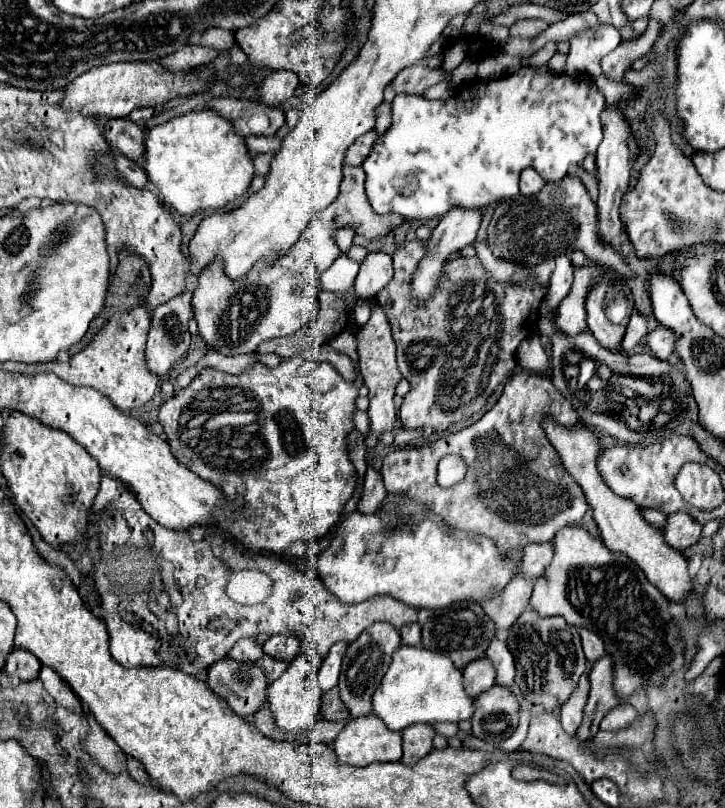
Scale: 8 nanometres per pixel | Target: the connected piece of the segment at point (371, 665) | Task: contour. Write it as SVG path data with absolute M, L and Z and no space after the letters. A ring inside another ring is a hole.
M374 622L348 646L346 656L342 660L338 688L340 688L340 698L346 704L352 718L370 714L372 694L378 688L382 676L386 674L386 670L390 666L390 658L398 646L400 646L400 632L398 632L398 628L394 628L392 624L386 624L386 622Z

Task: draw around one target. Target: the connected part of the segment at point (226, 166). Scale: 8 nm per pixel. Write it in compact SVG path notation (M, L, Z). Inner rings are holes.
M192 110L152 128L144 140L144 172L164 208L178 214L196 214L206 208L222 208L240 198L254 176L248 148L228 120L216 112Z

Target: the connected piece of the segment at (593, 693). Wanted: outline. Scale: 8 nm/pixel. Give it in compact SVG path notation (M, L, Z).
M610 656L594 662L590 670L590 694L584 706L584 720L576 732L578 740L590 740L600 730L600 722L608 710L624 702L610 688Z

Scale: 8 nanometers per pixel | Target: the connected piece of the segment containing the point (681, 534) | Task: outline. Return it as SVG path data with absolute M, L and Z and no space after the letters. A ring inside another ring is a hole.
M688 512L670 514L668 524L662 530L666 542L678 552L684 552L702 538L702 524L698 524Z

